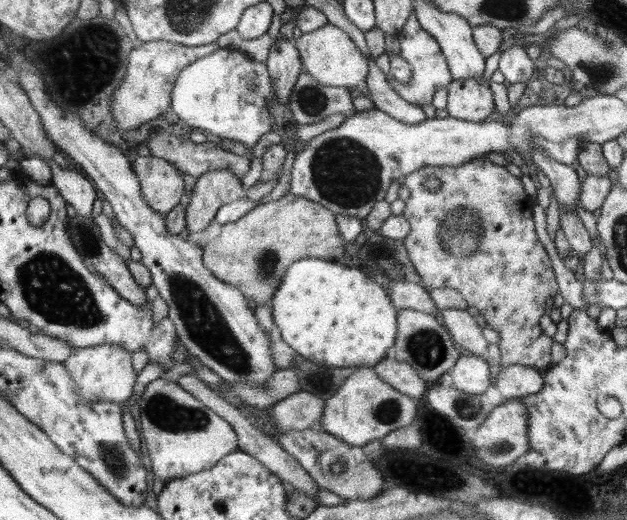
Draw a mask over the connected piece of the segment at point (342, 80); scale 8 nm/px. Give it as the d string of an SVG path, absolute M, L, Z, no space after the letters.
M327 23L294 40L293 47L299 51L303 70L307 71L315 81L328 87L357 88L360 91L367 89L366 79L367 72L369 72L367 59L361 55L357 45L351 41L343 29Z

